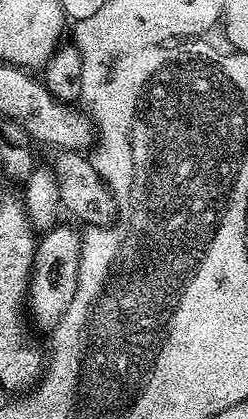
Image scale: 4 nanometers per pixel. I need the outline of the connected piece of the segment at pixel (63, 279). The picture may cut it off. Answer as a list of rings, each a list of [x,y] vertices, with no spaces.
[[[58,222],[48,229],[38,239],[33,259],[33,277],[29,280],[27,304],[30,311],[33,310],[34,323],[37,322],[39,327],[46,328],[46,330],[56,328],[63,314],[67,314],[67,306],[71,306],[71,298],[75,298],[75,290],[79,286],[82,233],[76,232],[72,228],[74,225],[69,224]]]

